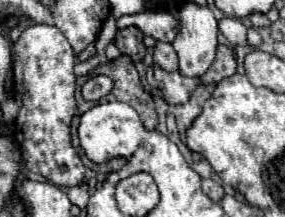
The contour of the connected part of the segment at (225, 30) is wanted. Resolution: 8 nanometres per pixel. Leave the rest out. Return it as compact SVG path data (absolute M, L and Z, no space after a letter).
M221 18L219 20L219 32L231 42L231 46L247 46L247 28L241 24L239 18Z

